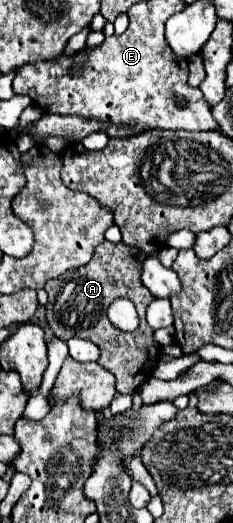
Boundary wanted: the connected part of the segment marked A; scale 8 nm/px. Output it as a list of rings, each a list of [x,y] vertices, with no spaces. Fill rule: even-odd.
[[[103,241],[95,253],[93,259],[75,271],[67,271],[61,277],[49,279],[45,283],[45,291],[49,293],[47,303],[47,323],[55,337],[67,341],[71,337],[93,341],[101,349],[99,365],[111,371],[117,379],[117,391],[129,393],[139,389],[139,385],[151,377],[153,367],[159,363],[161,345],[153,339],[153,329],[149,329],[145,321],[145,309],[149,307],[149,301],[155,297],[149,293],[149,289],[141,283],[141,265],[145,261],[145,253],[123,245],[123,243],[111,243]],[[115,299],[129,299],[135,303],[139,313],[139,327],[131,333],[121,331],[113,327],[113,323],[107,317],[107,309]]]

